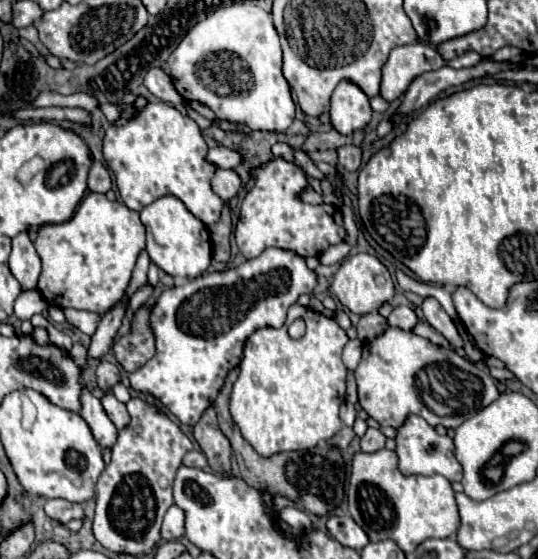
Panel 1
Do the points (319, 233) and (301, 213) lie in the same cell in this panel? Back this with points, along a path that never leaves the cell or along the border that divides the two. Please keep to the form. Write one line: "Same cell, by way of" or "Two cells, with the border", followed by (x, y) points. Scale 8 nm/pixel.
Same cell, by way of (305, 229)

